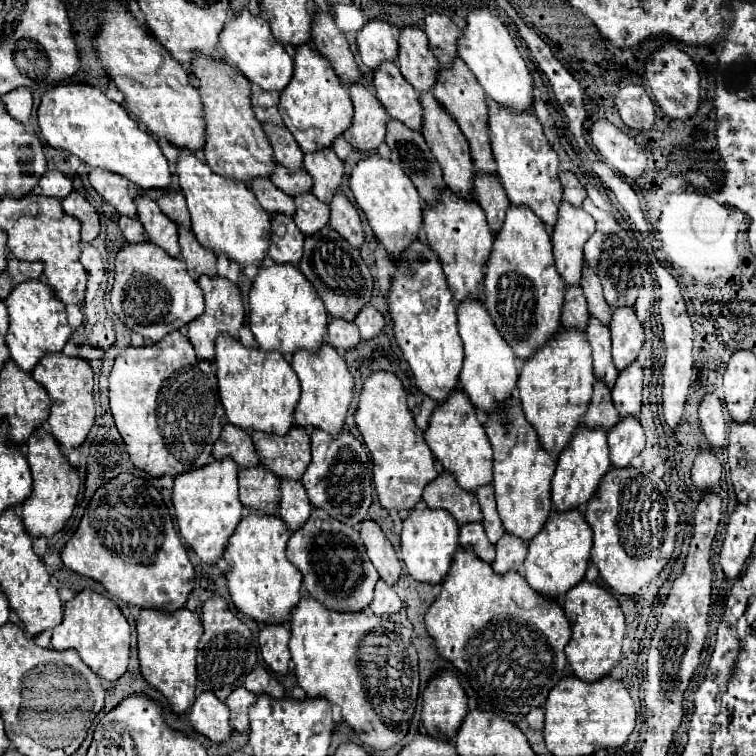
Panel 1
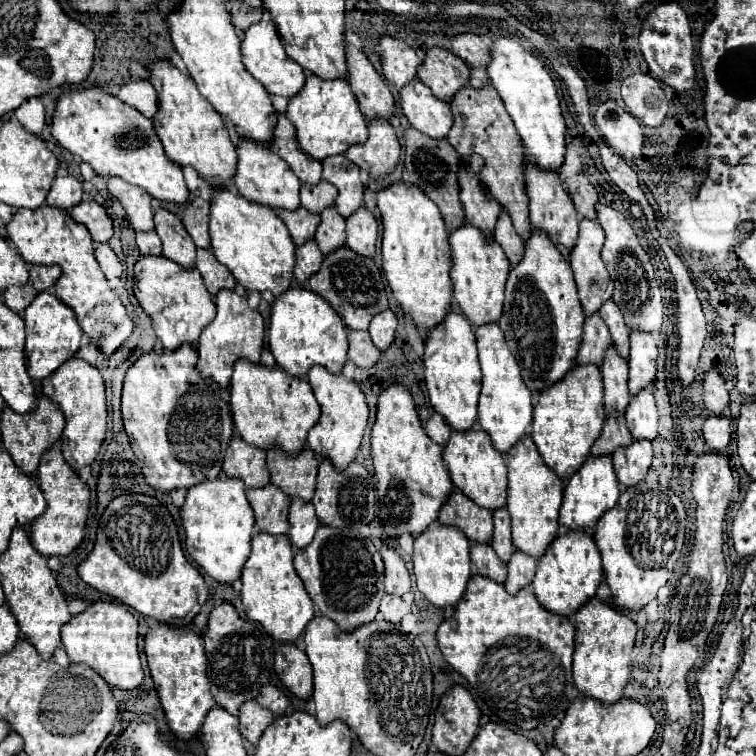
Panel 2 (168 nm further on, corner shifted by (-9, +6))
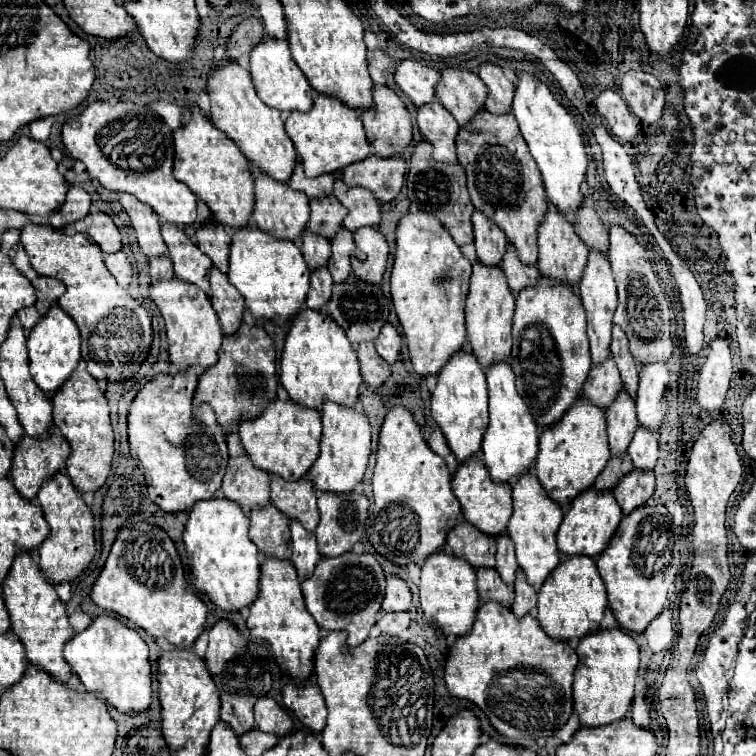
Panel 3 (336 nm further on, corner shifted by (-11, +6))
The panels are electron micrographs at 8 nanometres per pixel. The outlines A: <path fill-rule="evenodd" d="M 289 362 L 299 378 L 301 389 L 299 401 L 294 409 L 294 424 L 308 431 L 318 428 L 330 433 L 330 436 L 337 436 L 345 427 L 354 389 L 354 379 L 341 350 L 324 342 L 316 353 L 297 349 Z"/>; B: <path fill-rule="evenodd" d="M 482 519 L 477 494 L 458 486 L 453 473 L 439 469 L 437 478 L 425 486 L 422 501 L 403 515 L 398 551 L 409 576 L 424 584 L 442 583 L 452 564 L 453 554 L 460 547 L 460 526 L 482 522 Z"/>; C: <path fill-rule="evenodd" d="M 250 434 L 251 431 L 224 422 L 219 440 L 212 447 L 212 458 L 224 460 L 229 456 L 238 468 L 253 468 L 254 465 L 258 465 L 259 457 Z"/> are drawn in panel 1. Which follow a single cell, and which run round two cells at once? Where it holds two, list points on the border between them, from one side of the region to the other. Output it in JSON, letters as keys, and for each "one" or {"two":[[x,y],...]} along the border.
{"A":"one","B":{"two":[[422,501],[430,507],[443,508],[459,526]]},"C":"one"}

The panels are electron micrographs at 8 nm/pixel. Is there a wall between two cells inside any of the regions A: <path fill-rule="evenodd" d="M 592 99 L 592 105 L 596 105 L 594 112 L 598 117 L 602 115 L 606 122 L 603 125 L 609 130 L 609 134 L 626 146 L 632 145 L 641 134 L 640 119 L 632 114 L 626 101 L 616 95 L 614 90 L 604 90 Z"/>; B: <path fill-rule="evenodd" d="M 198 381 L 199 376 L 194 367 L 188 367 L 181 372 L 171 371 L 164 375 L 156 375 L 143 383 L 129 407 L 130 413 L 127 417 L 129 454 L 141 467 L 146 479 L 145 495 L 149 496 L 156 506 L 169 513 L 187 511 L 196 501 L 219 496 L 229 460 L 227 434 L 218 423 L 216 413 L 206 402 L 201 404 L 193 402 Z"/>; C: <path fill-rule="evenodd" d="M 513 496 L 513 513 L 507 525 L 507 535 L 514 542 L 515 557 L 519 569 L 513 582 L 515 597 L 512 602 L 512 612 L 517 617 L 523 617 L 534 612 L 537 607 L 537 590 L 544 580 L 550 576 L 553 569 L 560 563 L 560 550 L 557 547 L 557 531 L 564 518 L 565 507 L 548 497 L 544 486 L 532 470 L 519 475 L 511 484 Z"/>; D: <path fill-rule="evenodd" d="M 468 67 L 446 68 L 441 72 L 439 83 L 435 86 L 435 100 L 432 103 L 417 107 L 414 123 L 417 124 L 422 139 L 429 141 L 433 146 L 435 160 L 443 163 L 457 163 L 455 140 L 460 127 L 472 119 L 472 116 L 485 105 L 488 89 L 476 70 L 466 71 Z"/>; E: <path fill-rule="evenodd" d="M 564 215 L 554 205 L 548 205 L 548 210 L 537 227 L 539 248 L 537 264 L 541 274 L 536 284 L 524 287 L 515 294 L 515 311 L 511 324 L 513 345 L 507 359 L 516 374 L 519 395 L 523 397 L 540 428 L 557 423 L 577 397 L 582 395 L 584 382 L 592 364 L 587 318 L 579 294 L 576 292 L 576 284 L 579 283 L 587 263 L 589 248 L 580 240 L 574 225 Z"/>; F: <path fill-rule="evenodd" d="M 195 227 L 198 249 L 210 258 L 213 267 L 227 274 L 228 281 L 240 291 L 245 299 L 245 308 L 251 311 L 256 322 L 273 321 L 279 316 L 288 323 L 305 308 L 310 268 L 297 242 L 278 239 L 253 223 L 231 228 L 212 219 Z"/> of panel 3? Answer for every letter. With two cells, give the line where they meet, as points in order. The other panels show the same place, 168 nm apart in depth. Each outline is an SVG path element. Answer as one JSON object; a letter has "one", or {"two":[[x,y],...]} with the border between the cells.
{"A":"one","B":"one","C":{"two":[[519,568],[523,571],[527,580],[537,588]]},"D":{"two":[[436,99],[449,112],[460,126]]},"E":{"two":[[541,274],[551,275],[575,286]]},"F":{"two":[[233,228],[228,247],[227,273]]}}

